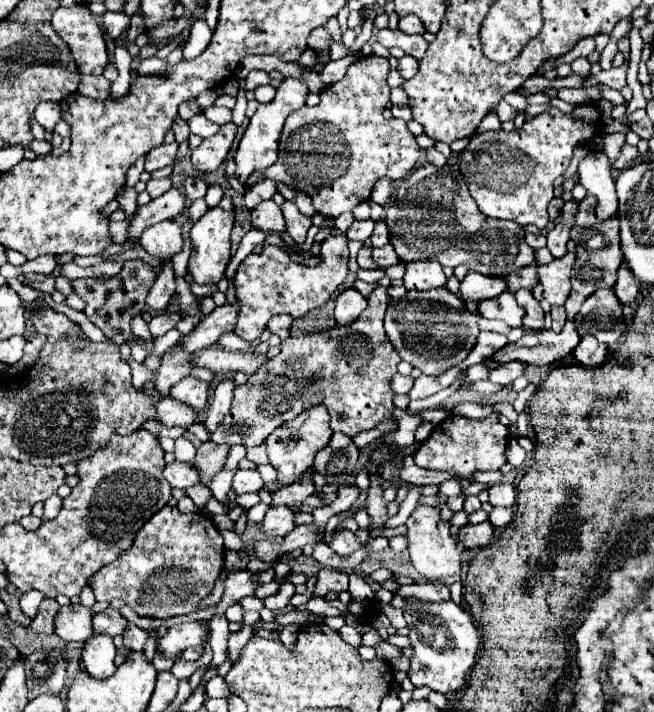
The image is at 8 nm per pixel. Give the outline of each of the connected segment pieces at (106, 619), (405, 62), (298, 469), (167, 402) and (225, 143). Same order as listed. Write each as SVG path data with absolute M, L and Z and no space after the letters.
M108 607L106 611L94 615L94 631L96 631L96 633L106 633L106 635L110 635L110 637L124 635L126 625L130 625L128 619L124 619L124 617L122 617L116 609L112 609L112 607Z
M404 55L400 61L398 61L398 73L404 77L404 79L410 79L414 77L414 73L418 73L418 61L410 55Z
M324 405L308 407L290 423L284 423L278 429L274 429L270 433L270 437L266 439L266 447L268 447L270 463L277 471L277 479L288 483L288 481L294 481L302 471L310 469L316 453L328 445L330 437L332 437L330 415L328 415L328 409Z
M164 397L158 403L158 413L156 419L160 419L168 427L188 427L196 423L198 413L190 409L190 405L182 405L182 401L174 401L172 397Z
M226 123L210 139L204 139L198 149L192 151L192 165L200 173L214 173L226 159L232 141L236 137L236 125Z

